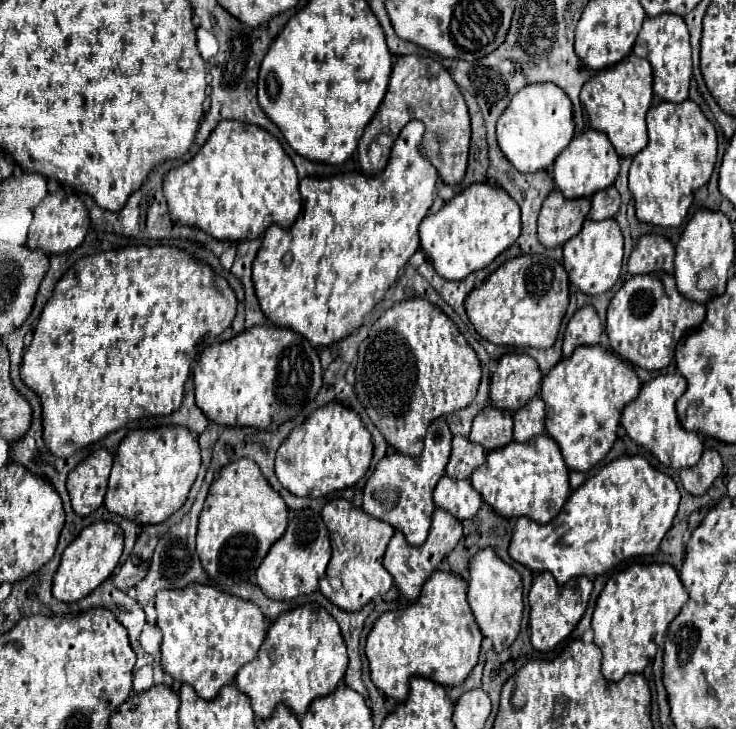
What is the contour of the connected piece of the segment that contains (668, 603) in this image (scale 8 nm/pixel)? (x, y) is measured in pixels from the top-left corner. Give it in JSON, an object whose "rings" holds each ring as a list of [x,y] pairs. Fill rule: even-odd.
{"rings":[[[634,564],[616,572],[604,586],[592,616],[594,644],[602,648],[602,674],[610,682],[622,680],[630,672],[642,672],[664,644],[668,624],[688,602],[676,570],[670,564]]]}

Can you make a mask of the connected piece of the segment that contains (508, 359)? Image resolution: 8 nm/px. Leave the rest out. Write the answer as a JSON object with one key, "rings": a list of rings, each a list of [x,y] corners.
{"rings":[[[504,354],[490,380],[490,400],[496,408],[516,412],[532,400],[542,382],[538,362],[528,354]]]}

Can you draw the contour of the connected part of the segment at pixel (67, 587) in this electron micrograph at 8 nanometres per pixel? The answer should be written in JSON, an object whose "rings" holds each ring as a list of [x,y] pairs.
{"rings":[[[96,522],[84,528],[84,532],[80,532],[80,536],[76,536],[76,540],[72,540],[72,544],[68,544],[68,548],[62,554],[62,562],[54,574],[54,598],[58,598],[60,602],[78,602],[80,598],[88,596],[96,586],[100,586],[106,578],[112,576],[114,568],[120,562],[122,548],[124,534],[118,524]]]}

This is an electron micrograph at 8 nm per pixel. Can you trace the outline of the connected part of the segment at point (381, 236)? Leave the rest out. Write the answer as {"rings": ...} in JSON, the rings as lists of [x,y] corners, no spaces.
{"rings":[[[412,120],[406,124],[404,132],[400,134],[400,138],[396,140],[394,148],[392,148],[392,156],[388,162],[388,168],[380,174],[380,176],[364,176],[364,174],[340,174],[340,176],[332,176],[332,178],[304,178],[300,180],[300,194],[302,194],[302,212],[298,216],[298,220],[294,222],[292,228],[280,228],[276,224],[272,224],[262,238],[262,246],[258,250],[258,256],[254,260],[254,268],[252,268],[252,280],[254,280],[254,290],[260,302],[260,308],[264,312],[264,316],[276,324],[276,326],[284,326],[290,330],[296,330],[300,336],[304,336],[314,348],[320,346],[330,346],[346,336],[350,336],[352,332],[356,332],[362,322],[364,316],[384,298],[386,290],[396,282],[398,272],[402,266],[408,264],[408,260],[412,258],[412,254],[420,248],[418,242],[418,226],[424,220],[424,216],[428,214],[432,202],[434,202],[434,194],[436,194],[436,180],[438,180],[438,172],[432,168],[432,164],[428,164],[424,160],[424,156],[420,156],[418,152],[418,144],[422,140],[424,134],[424,124]]]}

